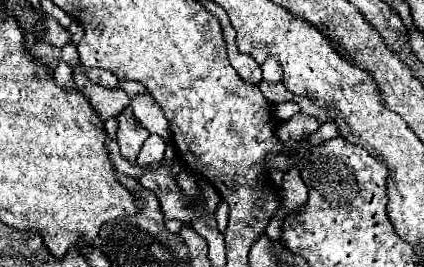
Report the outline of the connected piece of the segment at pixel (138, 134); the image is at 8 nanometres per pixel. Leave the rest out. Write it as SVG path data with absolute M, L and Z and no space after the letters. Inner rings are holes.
M125 107L125 109L117 115L117 121L119 121L117 143L119 143L121 155L123 155L131 165L137 165L137 155L139 155L139 151L141 151L141 145L143 145L143 141L145 141L151 133L137 123L137 119L135 119L131 107Z

